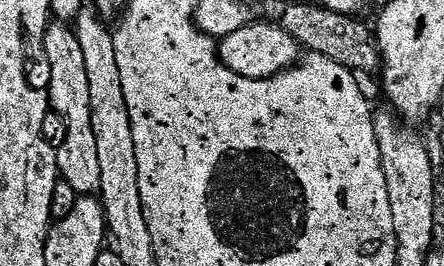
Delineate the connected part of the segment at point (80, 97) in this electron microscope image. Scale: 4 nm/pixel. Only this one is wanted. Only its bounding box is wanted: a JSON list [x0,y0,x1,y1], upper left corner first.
[43,22,99,196]

